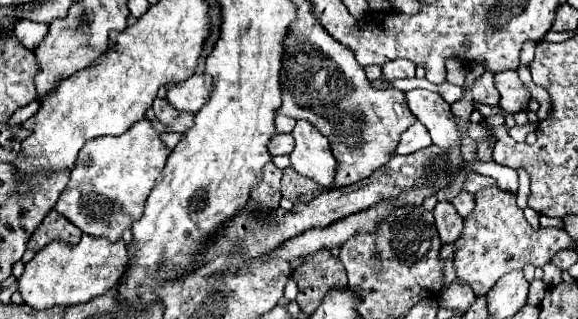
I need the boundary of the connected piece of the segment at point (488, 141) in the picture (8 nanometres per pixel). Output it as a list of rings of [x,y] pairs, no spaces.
[[[470,123],[468,135],[478,145],[478,159],[480,161],[492,161],[492,151],[494,151],[494,145],[496,145],[494,135],[484,125],[478,125],[478,123]]]

